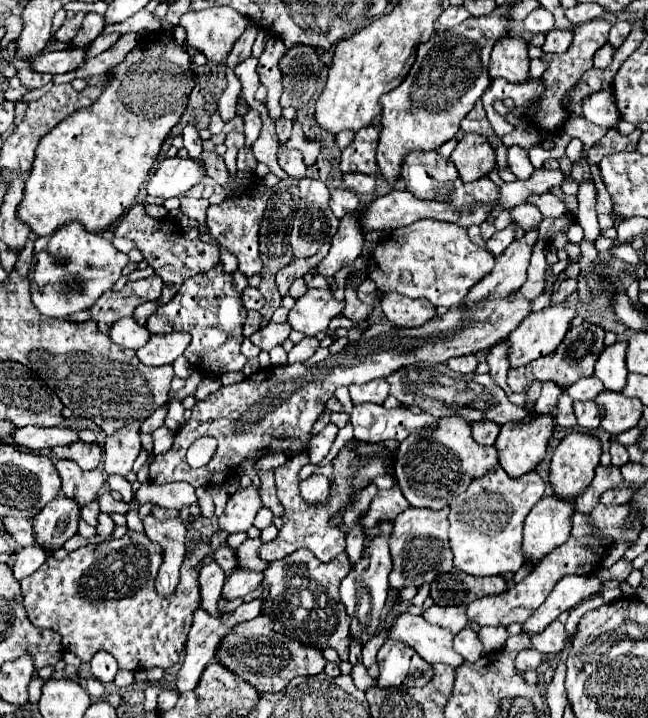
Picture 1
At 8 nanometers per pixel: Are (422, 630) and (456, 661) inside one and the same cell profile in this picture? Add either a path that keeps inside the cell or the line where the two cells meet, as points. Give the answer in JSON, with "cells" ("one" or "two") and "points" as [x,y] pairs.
{"cells":"one","points":[[430,646]]}

